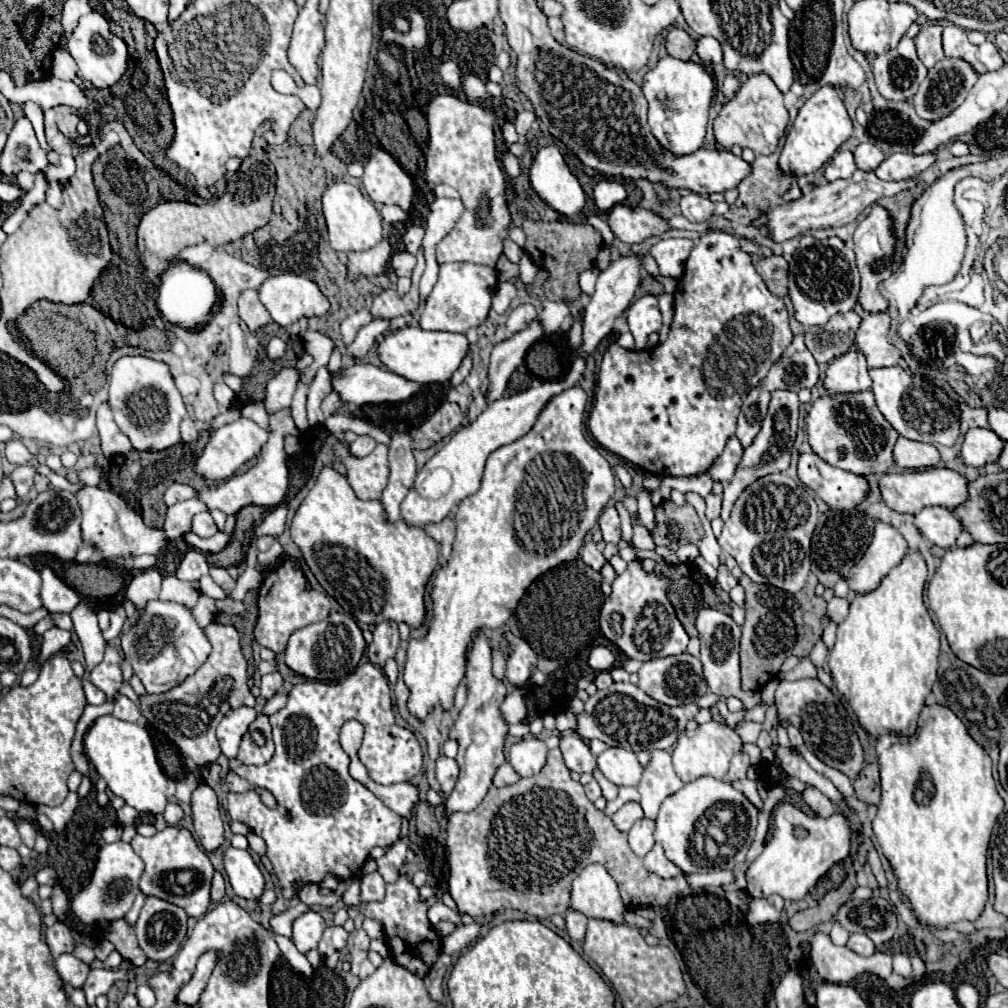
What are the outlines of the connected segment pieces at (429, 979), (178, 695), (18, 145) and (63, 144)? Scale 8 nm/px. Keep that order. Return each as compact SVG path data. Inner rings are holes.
M441 954L437 958L437 962L433 964L433 968L429 970L429 974L423 978L427 992L429 992L431 1000L435 1000L435 1002L441 1002L443 1000L443 988L441 988L441 984L443 984L443 976L445 976L449 964L451 964L451 956Z
M215 622L205 626L203 632L213 646L205 664L169 692L139 696L141 714L147 718L147 722L165 732L165 736L179 748L181 756L195 762L197 766L211 764L219 758L221 748L215 736L215 728L221 718L231 708L255 706L255 696L247 686L247 662L239 648L239 632L231 624Z
M25 116L19 118L15 122L15 126L9 134L7 146L3 150L1 172L5 176L15 176L21 170L35 174L35 172L41 172L47 166L49 166L47 152L39 146L31 122Z
M63 106L51 108L45 112L45 134L47 134L47 144L51 146L51 150L55 150L57 154L69 156L71 154L71 140L65 138L55 124L55 118L57 118L57 114L61 114L61 110L63 110Z

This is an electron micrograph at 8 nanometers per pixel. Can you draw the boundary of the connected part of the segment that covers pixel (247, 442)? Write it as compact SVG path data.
M241 416L237 422L225 424L217 432L211 434L207 446L203 448L201 456L195 462L195 472L207 480L217 480L217 482L227 480L237 472L239 466L243 466L247 460L251 460L259 454L265 440L267 440L267 432L263 428L259 428L253 420Z

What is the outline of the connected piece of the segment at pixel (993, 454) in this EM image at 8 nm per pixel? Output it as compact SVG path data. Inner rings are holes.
M969 428L961 444L959 458L967 466L985 466L999 458L1003 450L1003 440L987 428Z

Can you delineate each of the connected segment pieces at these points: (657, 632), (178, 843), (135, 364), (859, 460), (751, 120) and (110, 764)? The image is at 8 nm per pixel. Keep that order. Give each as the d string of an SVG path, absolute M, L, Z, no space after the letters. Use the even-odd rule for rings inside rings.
M637 560L629 562L627 570L615 578L613 592L605 600L599 616L601 632L605 638L609 638L615 646L619 646L627 658L647 662L653 658L665 658L665 656L677 656L687 650L689 636L681 622L675 616L675 610L667 598L667 586L669 580L659 574L647 574ZM611 614L621 614L621 632L613 630ZM637 624L641 626L637 630Z
M167 826L165 830L157 832L151 838L137 834L131 846L145 862L145 870L139 878L139 890L147 898L157 896L165 902L177 904L179 908L187 912L187 916L193 916L193 918L199 918L209 910L209 904L211 904L209 888L211 888L211 878L213 878L213 866L211 866L209 856L197 844L197 840L193 838L189 830Z
M125 356L117 360L111 372L109 406L117 426L129 436L135 450L165 450L181 442L179 422L185 418L185 404L167 364L145 356Z
M871 390L855 394L821 396L819 400L815 400L807 414L807 436L813 452L819 458L823 458L835 468L859 476L867 476L873 472L885 474L895 464L893 446L899 434L877 410Z
M755 74L741 84L733 100L723 104L721 112L713 120L713 134L715 140L727 150L739 144L741 148L751 148L757 154L771 154L777 150L779 138L785 134L787 124L789 124L789 112L783 104L781 90L773 84L773 80L769 80L767 74Z
M99 716L93 722L93 726L87 730L83 738L83 746L95 770L107 782L109 790L115 796L123 798L129 806L133 806L139 812L161 814L165 810L167 806L165 788L167 788L169 778L163 774L157 762L149 732L143 726L123 722L115 716Z

